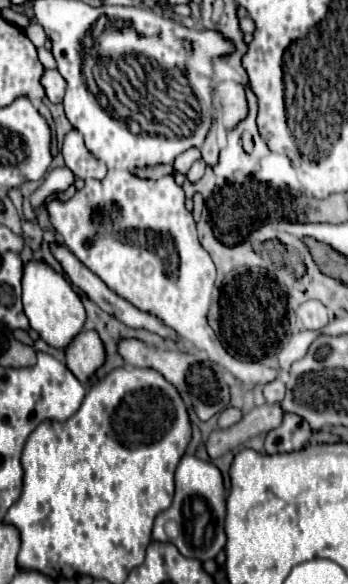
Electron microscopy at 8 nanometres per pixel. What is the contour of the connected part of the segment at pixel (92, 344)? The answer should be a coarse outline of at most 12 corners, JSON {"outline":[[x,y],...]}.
{"outline":[[82,331],[66,349],[80,383],[106,361],[102,339]]}

